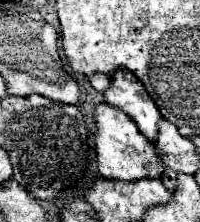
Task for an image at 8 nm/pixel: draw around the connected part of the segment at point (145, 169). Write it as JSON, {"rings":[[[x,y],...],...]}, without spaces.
{"rings":[[[98,103],[94,109],[96,133],[94,133],[94,147],[96,147],[96,161],[98,171],[106,179],[118,181],[140,181],[140,179],[160,179],[164,167],[156,157],[156,151],[144,135],[140,135],[138,127],[116,107],[108,107],[106,103]]]}

